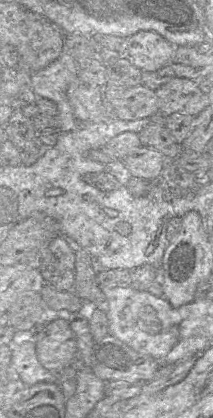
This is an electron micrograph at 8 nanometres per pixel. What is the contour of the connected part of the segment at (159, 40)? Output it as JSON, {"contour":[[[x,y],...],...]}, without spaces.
{"contour":[[[139,31],[127,38],[127,59],[142,72],[154,72],[167,66],[175,46],[155,31]]]}

